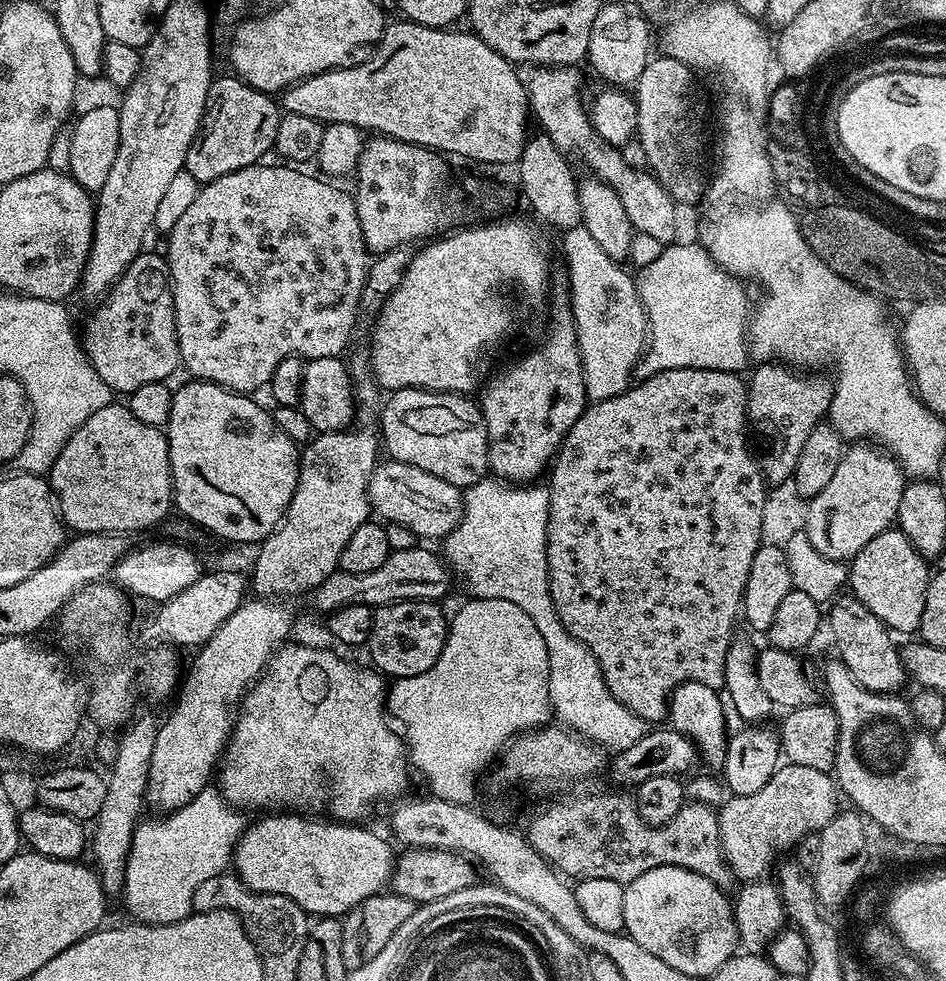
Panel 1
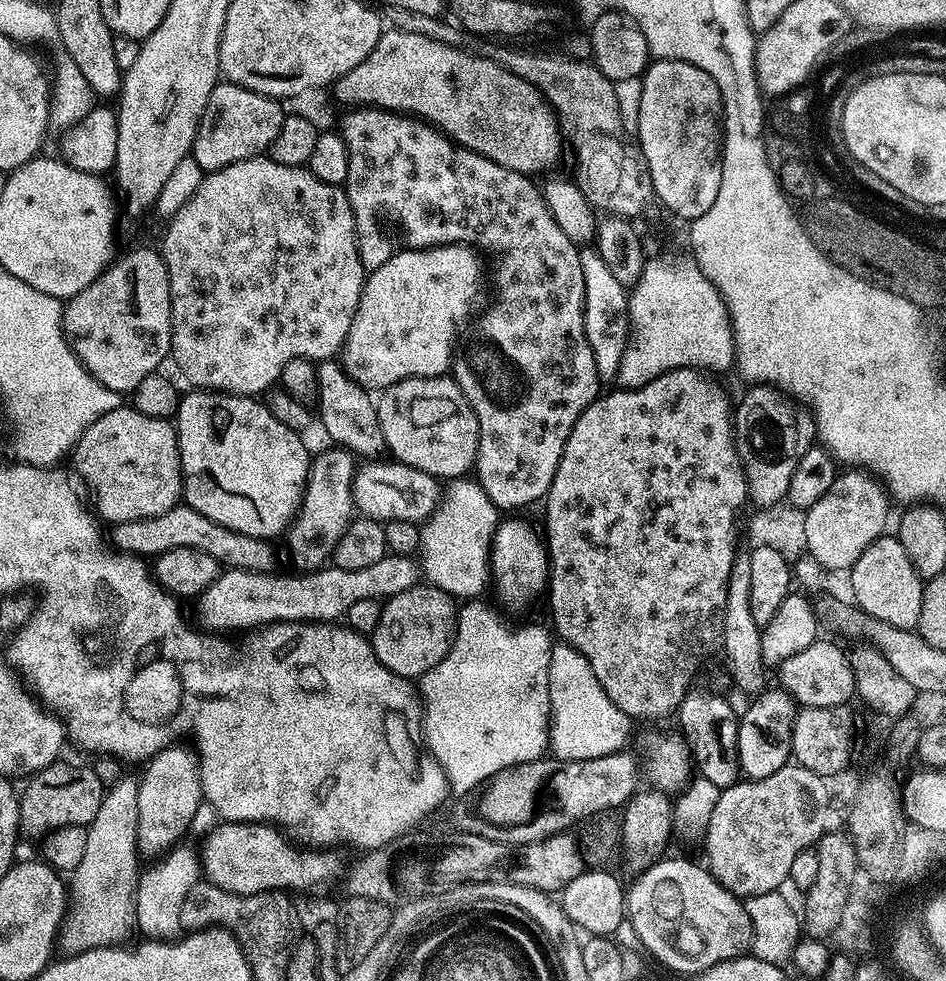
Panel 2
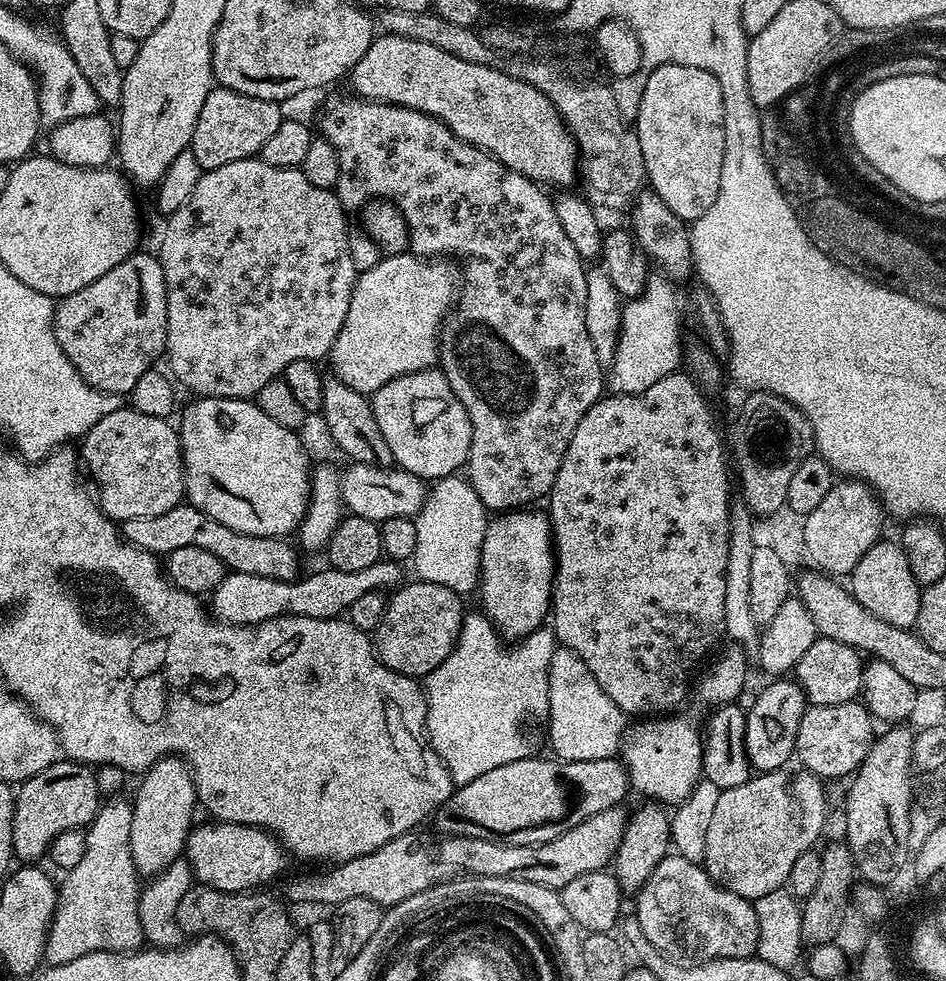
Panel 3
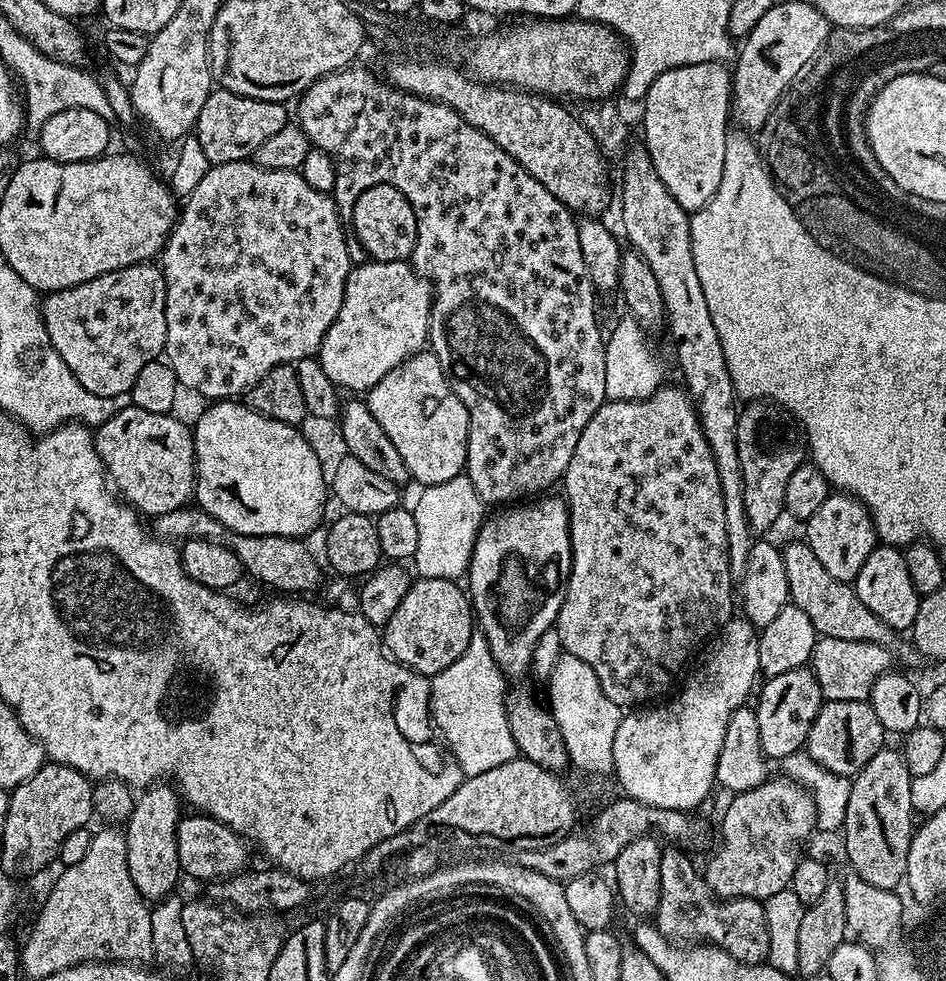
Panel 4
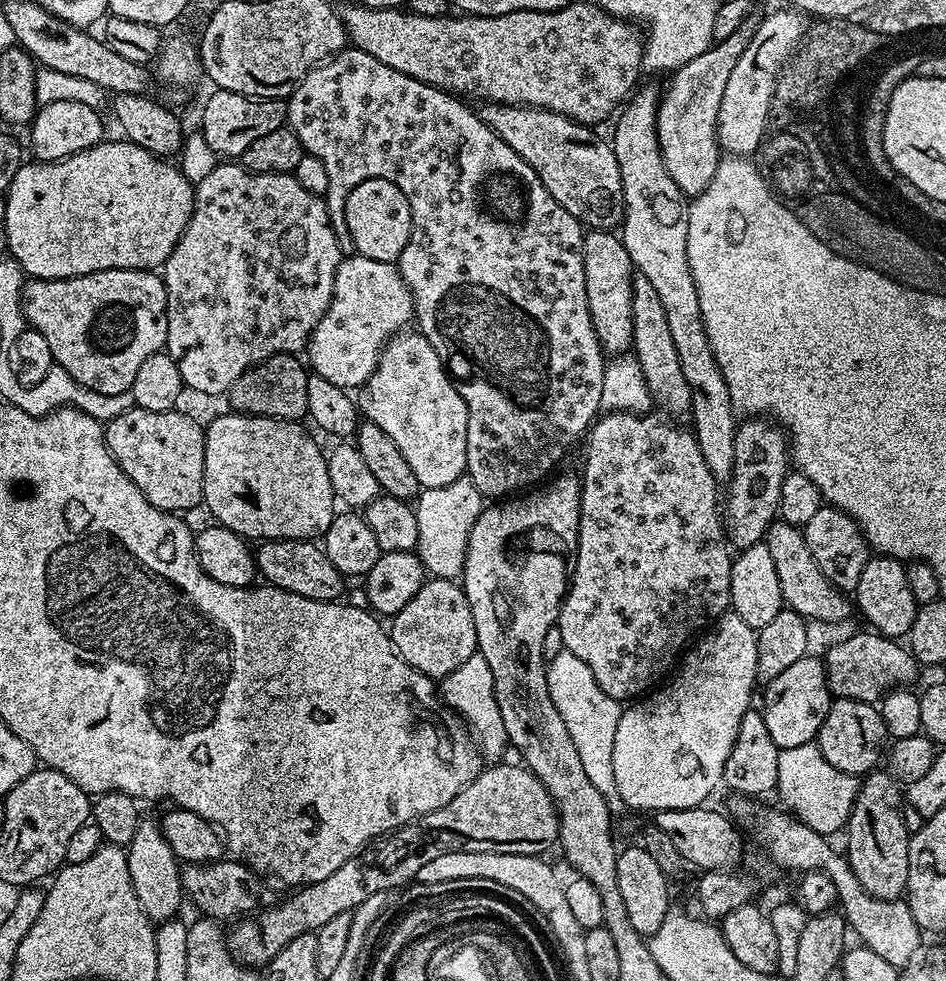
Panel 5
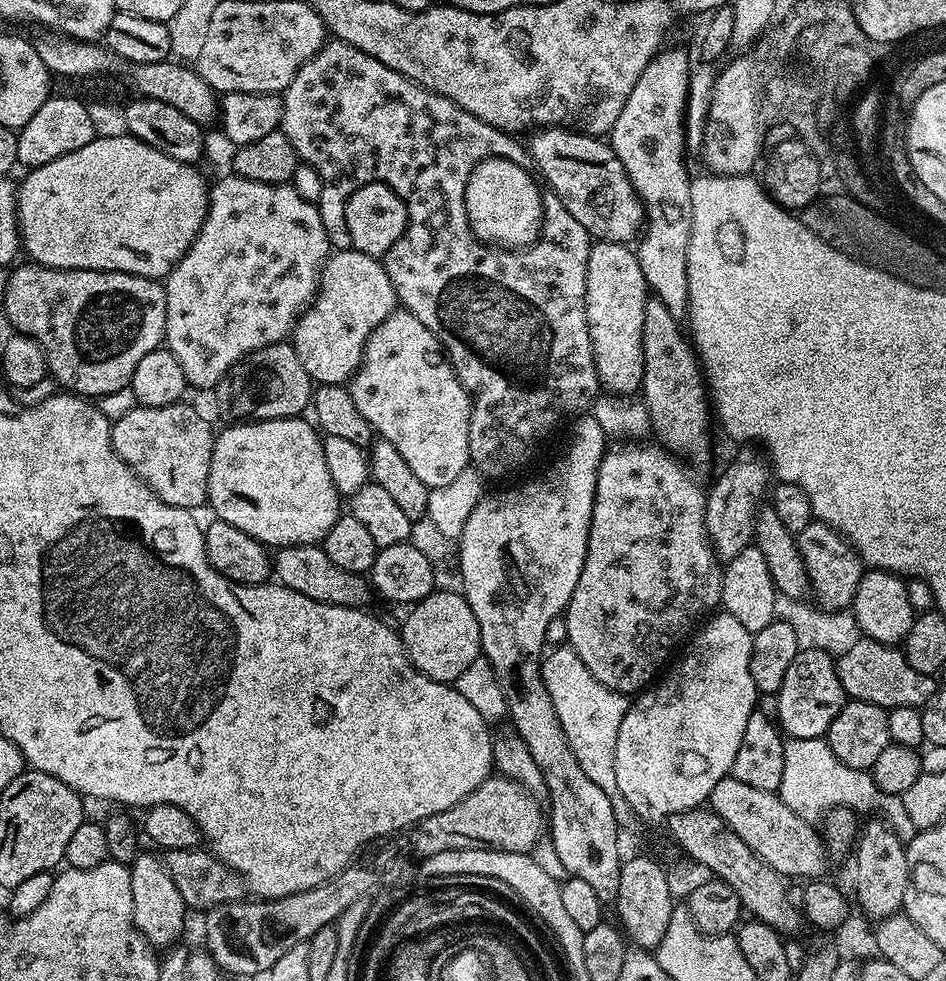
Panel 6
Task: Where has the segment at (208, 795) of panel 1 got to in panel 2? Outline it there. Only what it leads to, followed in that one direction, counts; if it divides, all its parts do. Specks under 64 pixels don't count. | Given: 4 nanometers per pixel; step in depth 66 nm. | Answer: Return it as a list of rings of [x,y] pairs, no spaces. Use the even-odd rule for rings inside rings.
[[[173,847],[165,851],[159,857],[157,864],[152,864],[141,871],[136,881],[136,928],[141,932],[141,937],[150,940],[168,942],[181,931],[180,919],[182,918],[182,901],[186,899],[186,894],[190,894],[190,886],[194,886],[196,881],[202,876],[202,860],[192,848]]]

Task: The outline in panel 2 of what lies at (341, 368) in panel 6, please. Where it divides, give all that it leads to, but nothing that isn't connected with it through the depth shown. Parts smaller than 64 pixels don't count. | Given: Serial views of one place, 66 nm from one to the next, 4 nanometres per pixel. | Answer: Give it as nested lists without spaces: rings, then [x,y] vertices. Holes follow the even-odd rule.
[[[440,244],[436,248],[405,247],[403,251],[397,251],[385,264],[371,269],[367,273],[364,281],[364,292],[360,295],[358,310],[354,314],[354,322],[350,326],[348,341],[344,343],[342,349],[344,368],[362,387],[369,390],[383,390],[394,386],[398,382],[408,380],[412,376],[445,375],[454,364],[454,351],[452,352],[452,347],[456,344],[456,327],[467,318],[468,311],[472,308],[472,299],[475,298],[476,291],[480,288],[480,260],[476,257],[477,249],[475,247],[466,244]]]

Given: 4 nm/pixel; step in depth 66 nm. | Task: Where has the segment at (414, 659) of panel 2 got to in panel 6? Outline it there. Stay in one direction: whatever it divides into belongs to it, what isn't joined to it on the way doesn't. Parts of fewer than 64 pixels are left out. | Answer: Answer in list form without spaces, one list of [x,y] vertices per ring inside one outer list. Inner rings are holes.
[[[433,590],[429,596],[407,609],[408,617],[404,625],[399,625],[398,635],[408,661],[423,676],[435,684],[455,685],[457,678],[470,670],[474,661],[481,659],[478,618],[474,618],[474,610],[470,610],[467,598],[459,591],[440,591]]]

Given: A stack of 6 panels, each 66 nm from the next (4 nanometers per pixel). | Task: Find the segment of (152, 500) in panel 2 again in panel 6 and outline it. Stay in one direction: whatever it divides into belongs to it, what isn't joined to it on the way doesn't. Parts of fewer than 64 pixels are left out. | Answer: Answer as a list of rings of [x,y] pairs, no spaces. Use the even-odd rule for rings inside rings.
[[[185,402],[161,408],[137,406],[112,425],[112,445],[117,454],[134,470],[136,477],[163,504],[197,510],[208,499],[210,458],[214,428],[196,408]]]

